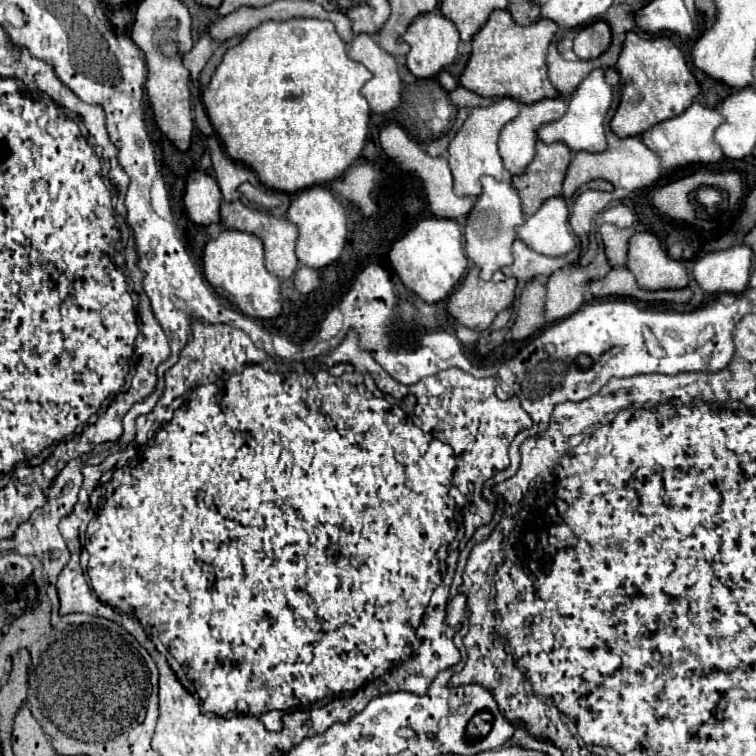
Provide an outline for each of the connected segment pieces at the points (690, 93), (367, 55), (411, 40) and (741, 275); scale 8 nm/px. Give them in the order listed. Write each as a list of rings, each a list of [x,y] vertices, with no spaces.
[[[628,31],[616,71],[622,77],[622,101],[610,121],[610,129],[618,137],[642,135],[656,123],[680,115],[700,93],[700,85],[688,69],[682,51],[668,37],[644,39]]]
[[[366,33],[354,37],[348,57],[372,71],[372,79],[362,87],[362,95],[368,99],[370,111],[388,113],[396,109],[402,93],[402,81],[396,69],[396,59],[384,49],[380,49],[380,45]]]
[[[430,11],[430,13],[422,13],[418,15],[406,35],[404,35],[404,41],[410,45],[410,51],[406,55],[406,65],[410,69],[412,75],[416,77],[436,77],[440,69],[452,65],[458,57],[458,31],[456,31],[456,25],[446,19],[442,13],[438,11]]]
[[[734,245],[724,251],[706,253],[696,261],[692,275],[708,293],[742,293],[748,287],[752,265],[752,249]]]

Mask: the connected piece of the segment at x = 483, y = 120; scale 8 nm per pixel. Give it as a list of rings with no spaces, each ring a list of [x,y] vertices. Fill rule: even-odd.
[[[502,97],[494,101],[490,107],[474,107],[470,111],[462,129],[456,133],[456,137],[450,141],[448,147],[448,161],[454,177],[456,195],[478,197],[482,193],[482,185],[480,185],[482,175],[492,175],[498,181],[504,177],[504,165],[496,147],[498,133],[508,121],[512,121],[518,115],[518,111],[520,111],[520,103],[510,97]]]

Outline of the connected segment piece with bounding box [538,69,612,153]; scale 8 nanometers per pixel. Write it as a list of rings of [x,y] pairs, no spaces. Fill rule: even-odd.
[[[594,69],[574,91],[568,111],[558,121],[546,123],[538,129],[538,139],[542,139],[544,143],[562,141],[572,151],[592,151],[592,153],[604,151],[606,149],[606,137],[604,137],[604,125],[602,123],[604,123],[604,117],[610,109],[610,103],[612,103],[612,89],[604,81],[604,71]]]

